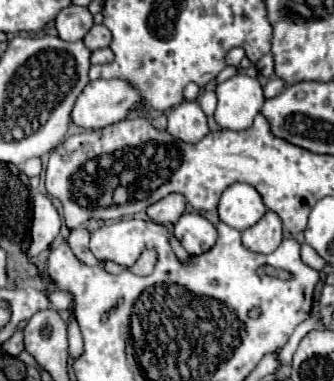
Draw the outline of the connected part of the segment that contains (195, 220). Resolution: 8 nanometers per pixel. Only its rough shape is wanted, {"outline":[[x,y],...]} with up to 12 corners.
{"outline":[[184,213],[174,237],[190,255],[214,247],[218,233],[200,213]]}

